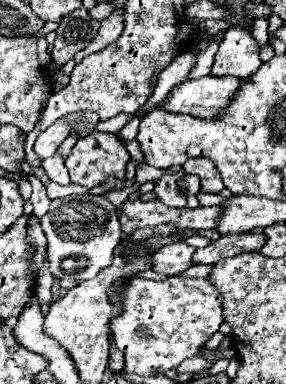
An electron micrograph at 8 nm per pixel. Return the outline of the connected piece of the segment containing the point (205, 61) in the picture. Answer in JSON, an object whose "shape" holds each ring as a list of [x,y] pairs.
{"shape":[[[215,41],[215,45],[209,45],[209,47],[199,55],[199,63],[197,63],[195,71],[191,73],[191,77],[203,77],[203,75],[209,73],[209,69],[211,69],[211,59],[213,59],[213,55],[217,53],[217,45],[219,45],[219,41]]]}

